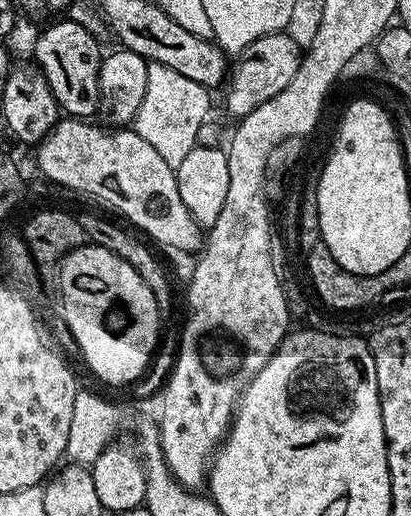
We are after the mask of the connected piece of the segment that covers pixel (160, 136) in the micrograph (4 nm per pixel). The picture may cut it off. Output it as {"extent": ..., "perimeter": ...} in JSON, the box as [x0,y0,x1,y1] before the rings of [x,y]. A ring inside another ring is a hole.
{"extent":[132,62,211,170],"perimeter":[[[149,62],[146,71],[148,81],[144,100],[141,101],[132,124],[137,134],[148,141],[170,167],[177,170],[188,153],[199,143],[198,136],[210,110],[211,91],[164,64]]]}

